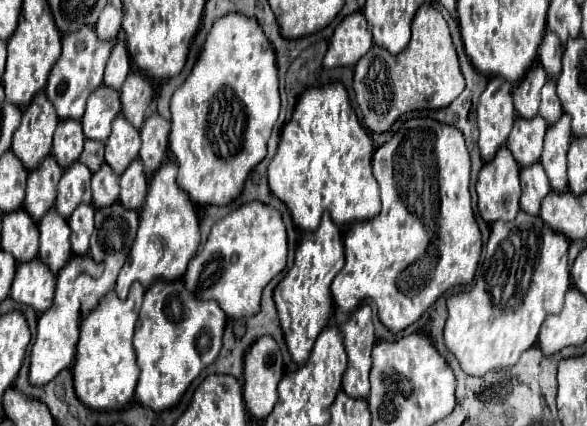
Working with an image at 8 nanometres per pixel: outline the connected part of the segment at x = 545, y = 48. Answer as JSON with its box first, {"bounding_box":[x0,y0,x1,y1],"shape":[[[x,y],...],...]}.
{"bounding_box":[540,31,562,79],"shape":[[[546,31],[542,45],[540,45],[540,63],[546,67],[548,77],[556,79],[558,71],[562,69],[562,43],[558,41],[558,35],[554,31]]]}

